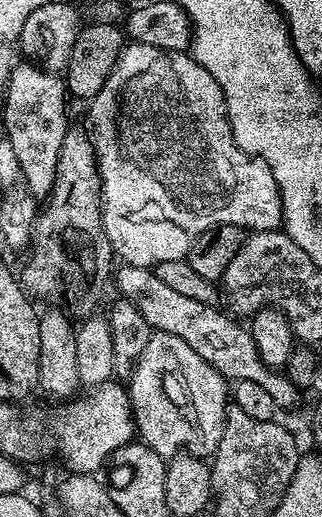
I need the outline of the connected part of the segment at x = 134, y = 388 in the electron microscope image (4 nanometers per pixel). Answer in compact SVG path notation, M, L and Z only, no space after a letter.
M151 333L131 371L128 391L135 429L143 445L165 458L182 451L203 460L213 457L226 423L230 386L184 340L171 333Z

